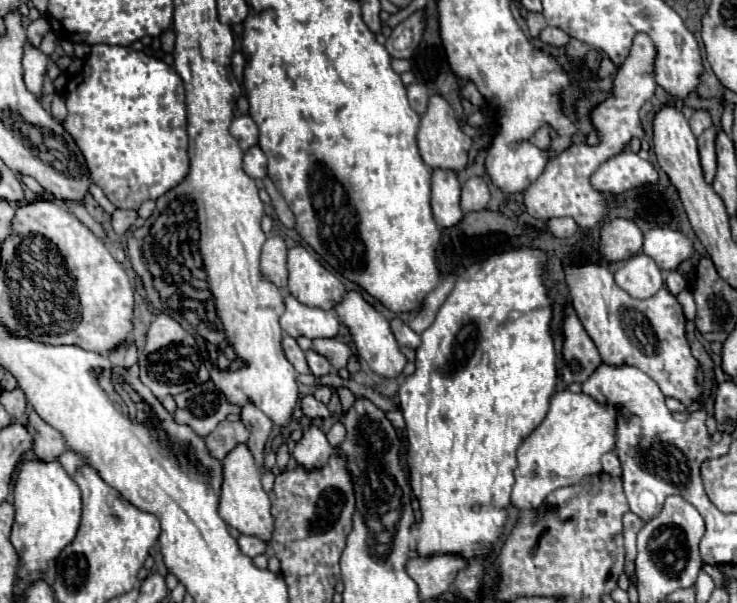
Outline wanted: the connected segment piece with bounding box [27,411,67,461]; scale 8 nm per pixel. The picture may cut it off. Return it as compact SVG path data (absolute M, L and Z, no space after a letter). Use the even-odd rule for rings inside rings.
M35 411L29 413L29 425L27 425L31 437L33 437L33 449L37 459L41 461L53 461L61 453L65 453L65 441L61 441L61 433L57 433L53 427L49 427Z

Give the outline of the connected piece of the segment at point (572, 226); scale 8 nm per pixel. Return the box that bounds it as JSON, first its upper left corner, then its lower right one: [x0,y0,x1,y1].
[547,217,579,237]

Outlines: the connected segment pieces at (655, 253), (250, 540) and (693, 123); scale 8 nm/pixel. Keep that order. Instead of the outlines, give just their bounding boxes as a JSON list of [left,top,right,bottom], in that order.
[[643,229,693,271],[239,535,267,557],[689,109,711,137]]

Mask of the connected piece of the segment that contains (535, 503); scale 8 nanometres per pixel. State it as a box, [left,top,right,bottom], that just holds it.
[511,391,617,511]

